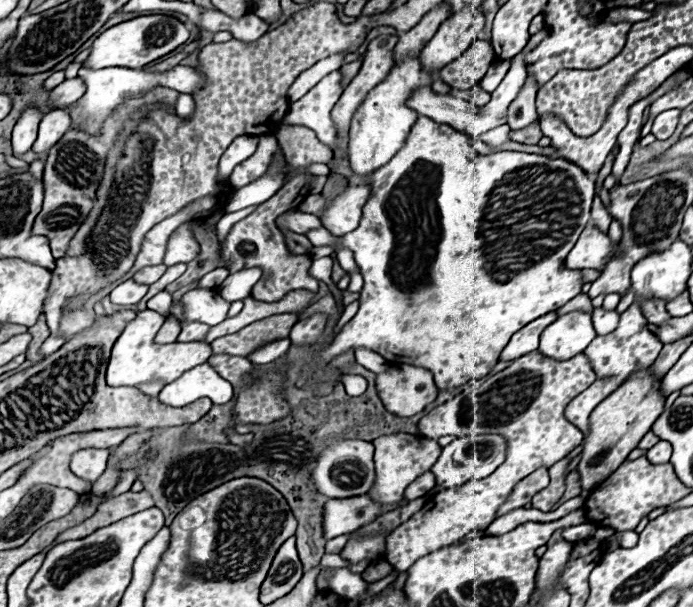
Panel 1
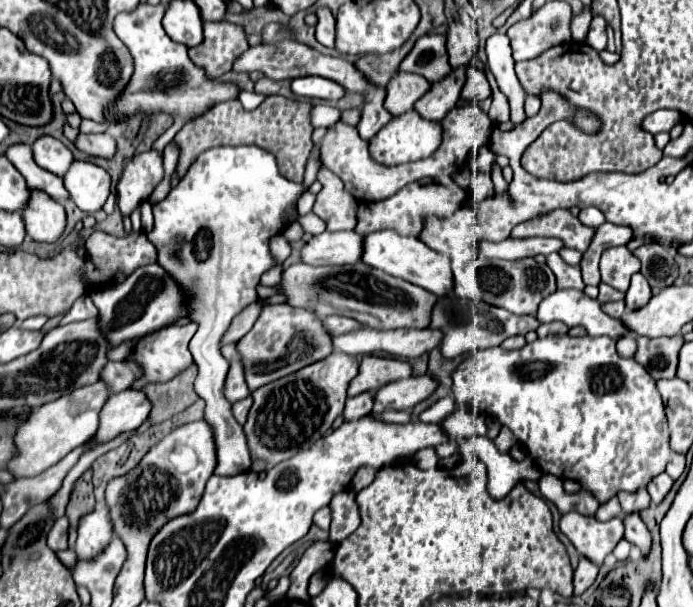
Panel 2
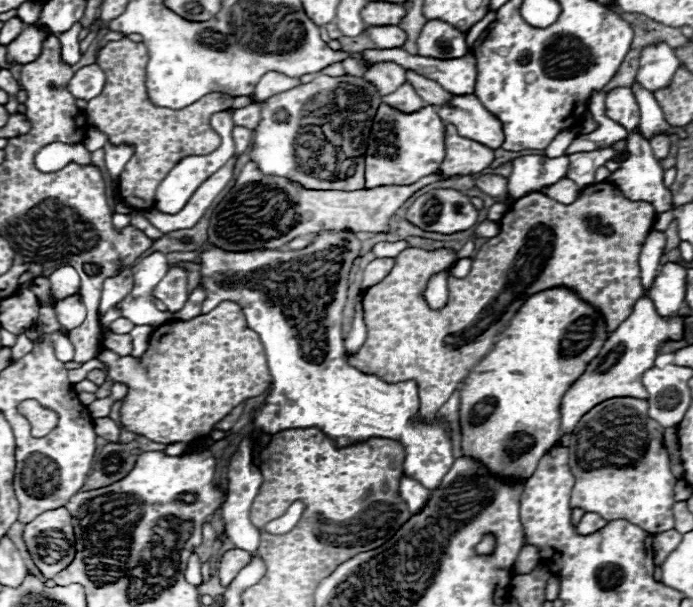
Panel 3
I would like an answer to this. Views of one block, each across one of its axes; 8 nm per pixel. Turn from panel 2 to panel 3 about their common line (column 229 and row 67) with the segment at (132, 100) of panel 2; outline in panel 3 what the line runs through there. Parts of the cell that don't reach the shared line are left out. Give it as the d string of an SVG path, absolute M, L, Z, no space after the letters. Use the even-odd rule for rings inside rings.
M90 64L90 66L80 68L72 76L72 80L68 82L66 88L68 88L68 92L72 92L74 98L92 100L104 90L104 84L106 84L106 74L100 70L98 64Z

